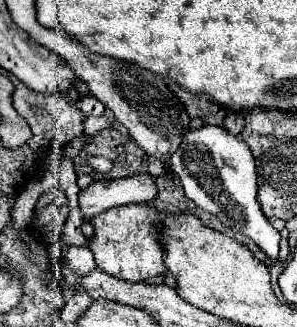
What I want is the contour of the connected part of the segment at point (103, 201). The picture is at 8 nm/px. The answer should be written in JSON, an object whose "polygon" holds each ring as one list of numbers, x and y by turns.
{"polygon":[[136,173,124,179,108,179,108,181,94,181,90,187,82,189,80,211,84,217,96,217,98,213,120,207,120,205,142,205,150,203,156,197,156,181,150,173]]}

